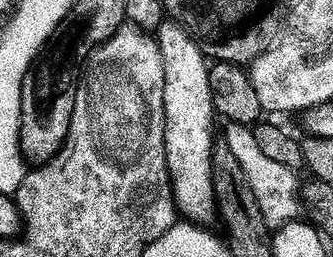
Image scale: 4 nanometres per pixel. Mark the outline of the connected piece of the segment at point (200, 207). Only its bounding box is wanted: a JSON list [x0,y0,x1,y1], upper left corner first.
[157,21,218,227]

